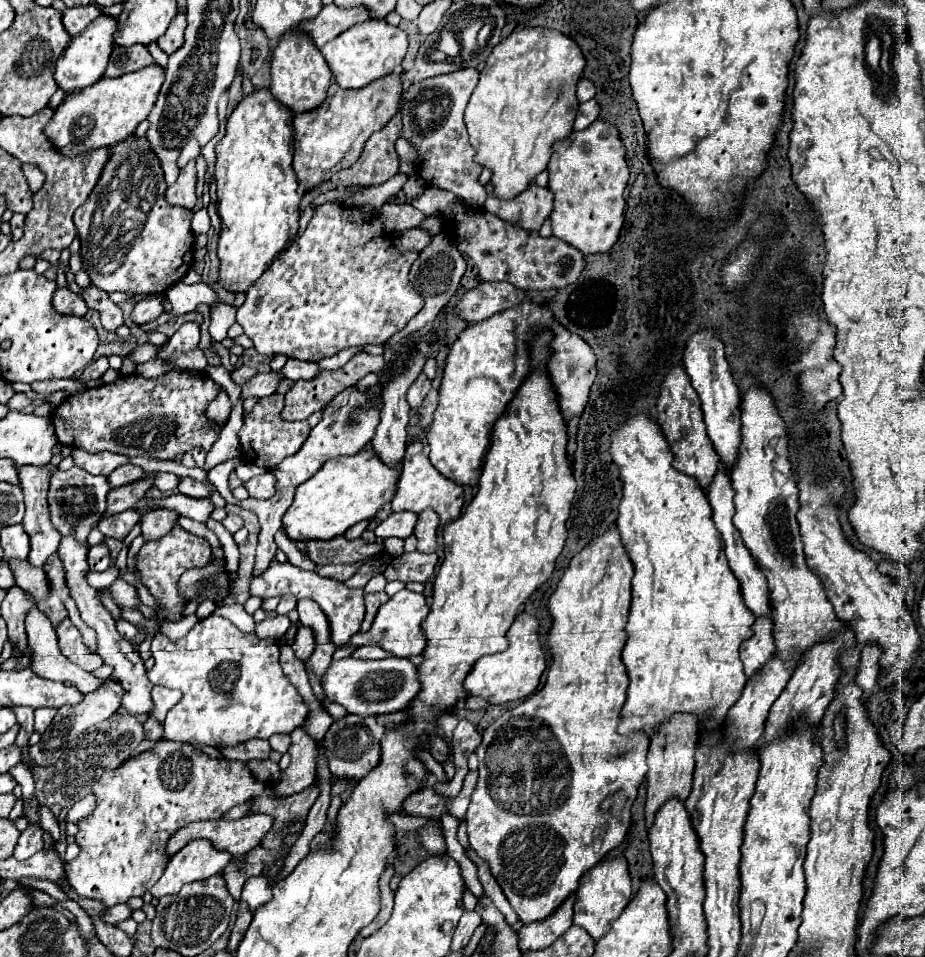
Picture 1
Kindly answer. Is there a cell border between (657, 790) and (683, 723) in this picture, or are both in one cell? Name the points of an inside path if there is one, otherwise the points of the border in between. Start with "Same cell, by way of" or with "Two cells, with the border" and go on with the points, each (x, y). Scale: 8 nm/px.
Same cell, by way of (672, 757)

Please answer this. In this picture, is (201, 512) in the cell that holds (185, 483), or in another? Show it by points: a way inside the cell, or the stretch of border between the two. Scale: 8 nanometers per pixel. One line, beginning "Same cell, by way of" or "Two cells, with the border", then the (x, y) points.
Two cells, with the border (176, 492), (184, 494), (184, 496), (190, 497), (191, 499), (210, 499)

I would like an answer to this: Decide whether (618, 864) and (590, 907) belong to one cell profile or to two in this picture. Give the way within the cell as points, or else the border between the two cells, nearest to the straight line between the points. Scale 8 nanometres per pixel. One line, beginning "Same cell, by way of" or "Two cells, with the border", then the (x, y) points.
Same cell, by way of (604, 871)

